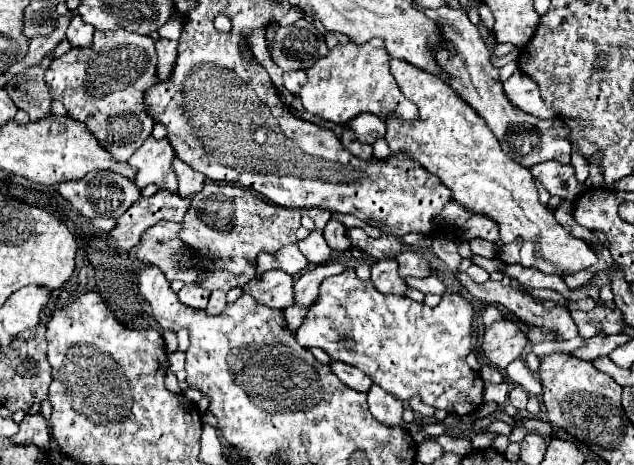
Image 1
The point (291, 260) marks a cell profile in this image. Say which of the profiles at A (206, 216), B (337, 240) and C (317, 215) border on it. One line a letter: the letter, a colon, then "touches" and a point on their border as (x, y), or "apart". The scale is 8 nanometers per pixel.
A: touches (271, 254)
B: apart
C: apart

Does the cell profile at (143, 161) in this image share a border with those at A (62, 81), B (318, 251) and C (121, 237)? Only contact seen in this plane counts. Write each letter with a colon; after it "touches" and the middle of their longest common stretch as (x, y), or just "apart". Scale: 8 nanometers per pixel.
A: touches (137, 147)
B: apart
C: touches (169, 190)

